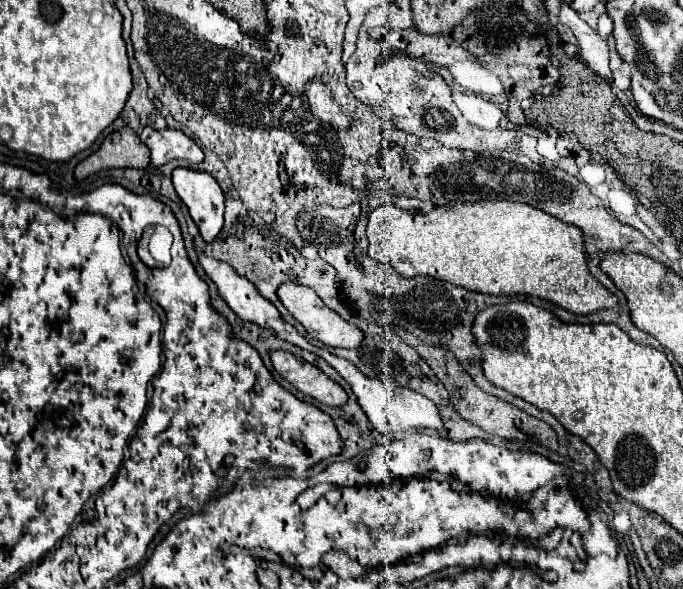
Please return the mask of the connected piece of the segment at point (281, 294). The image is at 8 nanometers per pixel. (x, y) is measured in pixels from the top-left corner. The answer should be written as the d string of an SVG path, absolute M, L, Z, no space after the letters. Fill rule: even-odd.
M288 281L288 283L282 283L276 289L276 295L282 301L282 305L290 311L290 315L308 331L308 335L312 339L316 339L316 341L320 341L320 343L324 343L328 347L346 347L346 349L354 349L354 347L358 347L362 343L364 335L360 333L360 329L356 325L350 325L344 319L340 319L340 315L332 313L310 287Z

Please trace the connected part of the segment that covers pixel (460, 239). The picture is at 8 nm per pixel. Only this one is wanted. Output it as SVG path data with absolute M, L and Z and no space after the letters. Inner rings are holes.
M478 201L478 203L448 203L434 207L430 213L414 213L398 209L392 203L380 205L372 211L368 227L368 257L388 265L398 275L416 277L430 275L440 281L454 283L462 289L484 295L530 295L552 301L554 305L576 313L588 315L600 309L610 309L618 299L606 291L588 271L586 253L580 229L566 225L560 219L524 203L514 201Z

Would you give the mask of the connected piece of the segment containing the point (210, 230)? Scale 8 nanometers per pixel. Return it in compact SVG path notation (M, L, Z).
M178 167L172 173L172 185L188 207L202 239L210 243L224 225L224 193L218 181L208 173Z

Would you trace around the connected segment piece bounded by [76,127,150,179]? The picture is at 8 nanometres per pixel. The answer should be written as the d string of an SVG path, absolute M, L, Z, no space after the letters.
M122 127L106 137L98 151L92 153L90 159L82 161L76 169L76 177L88 177L100 169L112 167L132 167L132 169L146 169L150 165L150 151L140 141L136 131L130 127Z

